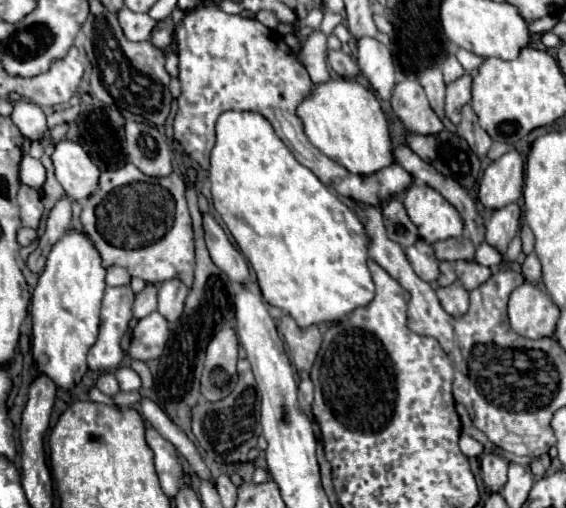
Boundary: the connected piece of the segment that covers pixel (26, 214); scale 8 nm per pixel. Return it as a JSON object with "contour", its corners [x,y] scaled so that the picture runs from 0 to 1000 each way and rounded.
{"contour":[[[39,362],[35,378],[32,378],[32,402],[35,402],[35,429],[39,429],[39,445],[49,449],[67,449],[71,425],[78,417],[78,406],[71,398],[71,382],[49,366]]]}

